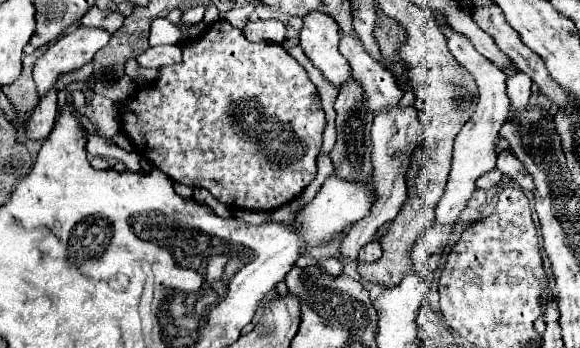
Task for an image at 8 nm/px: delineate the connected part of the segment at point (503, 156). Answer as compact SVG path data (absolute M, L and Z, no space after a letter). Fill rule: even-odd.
M504 150L504 152L498 154L496 168L498 168L500 172L508 174L516 184L526 186L526 190L534 190L534 182L532 182L532 178L530 178L530 174L528 174L526 168L520 164L520 160L518 160L514 154L510 154L508 150Z

